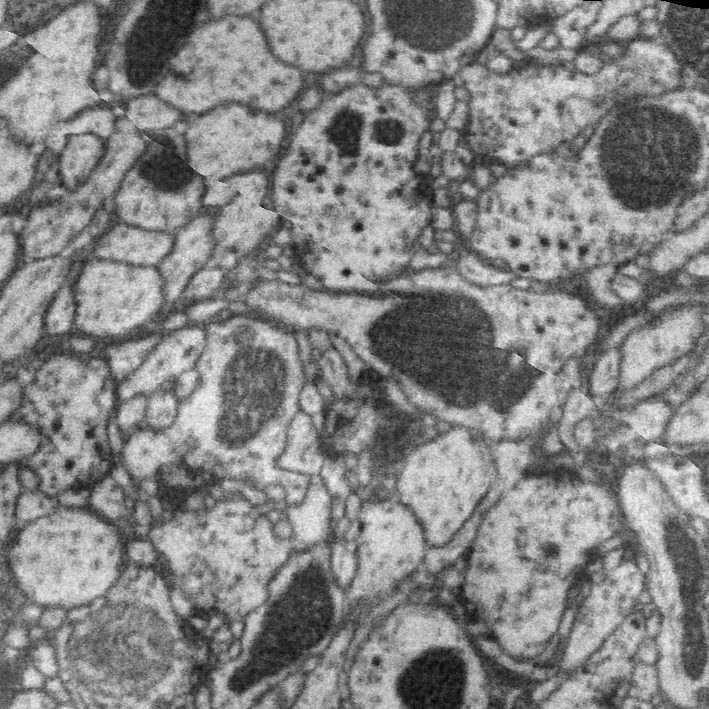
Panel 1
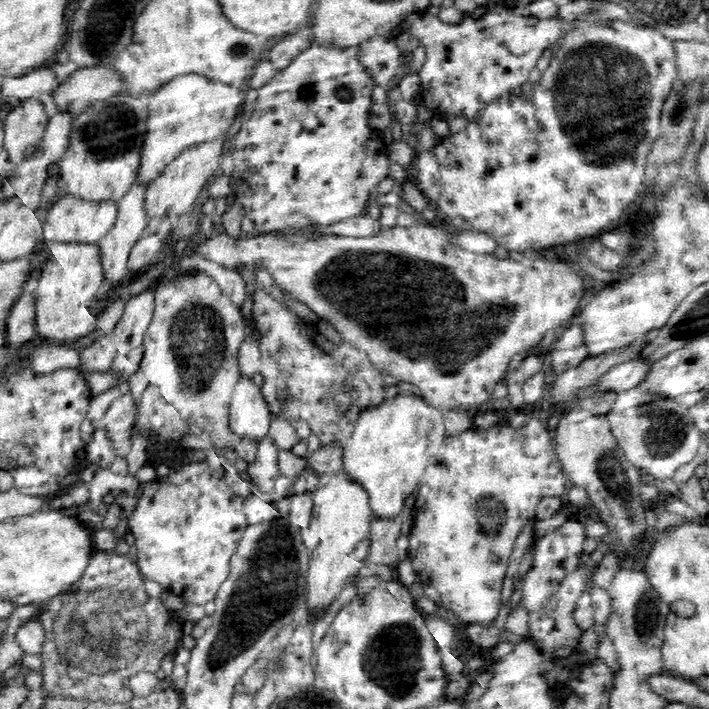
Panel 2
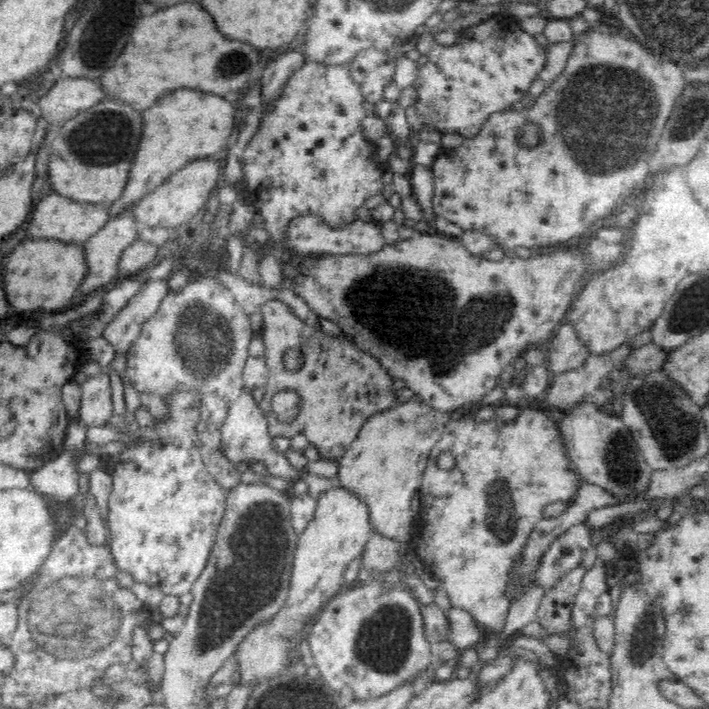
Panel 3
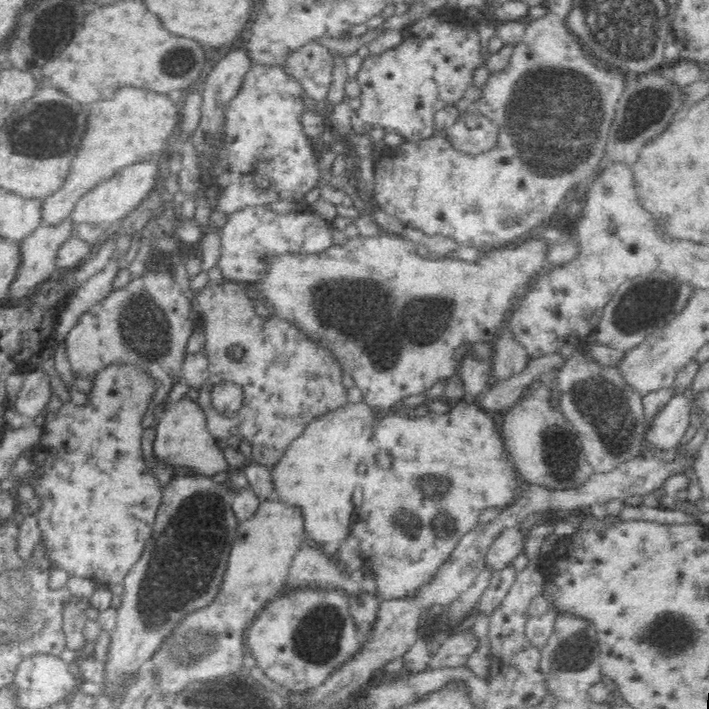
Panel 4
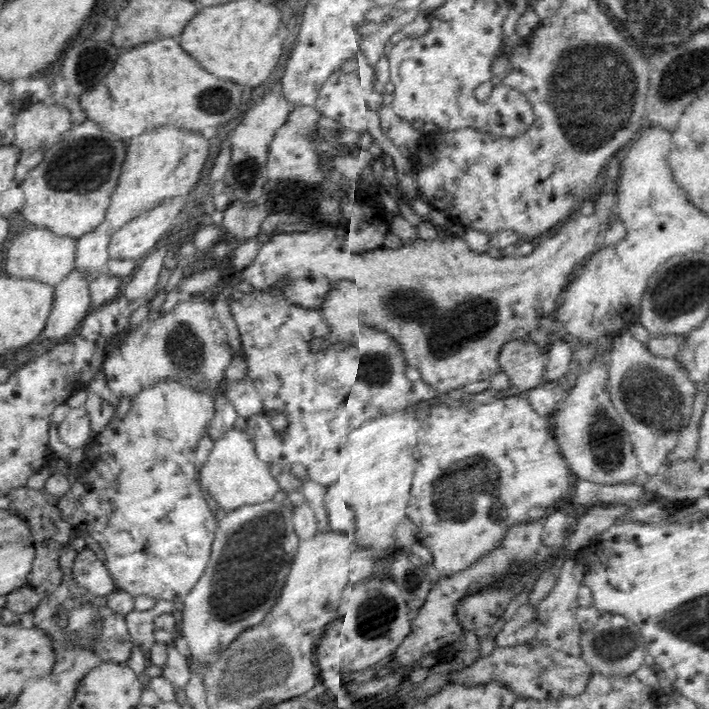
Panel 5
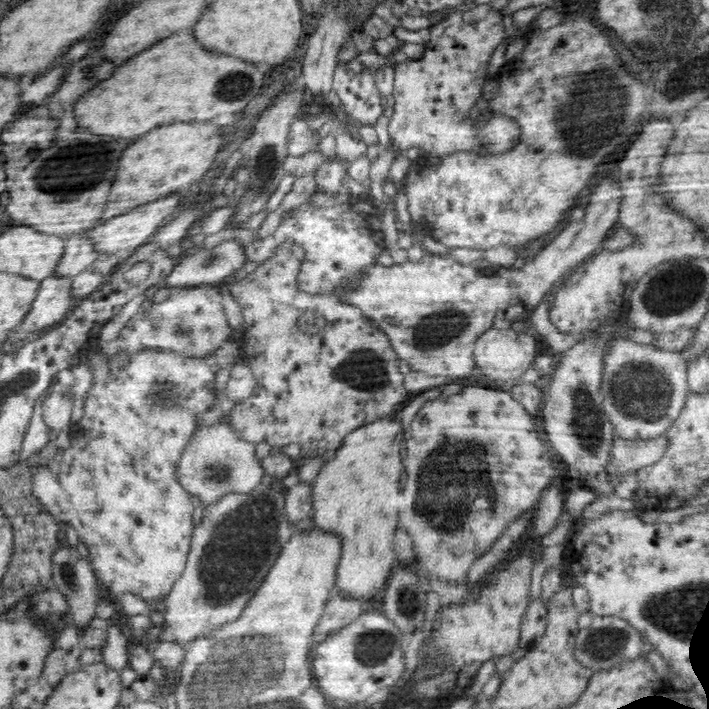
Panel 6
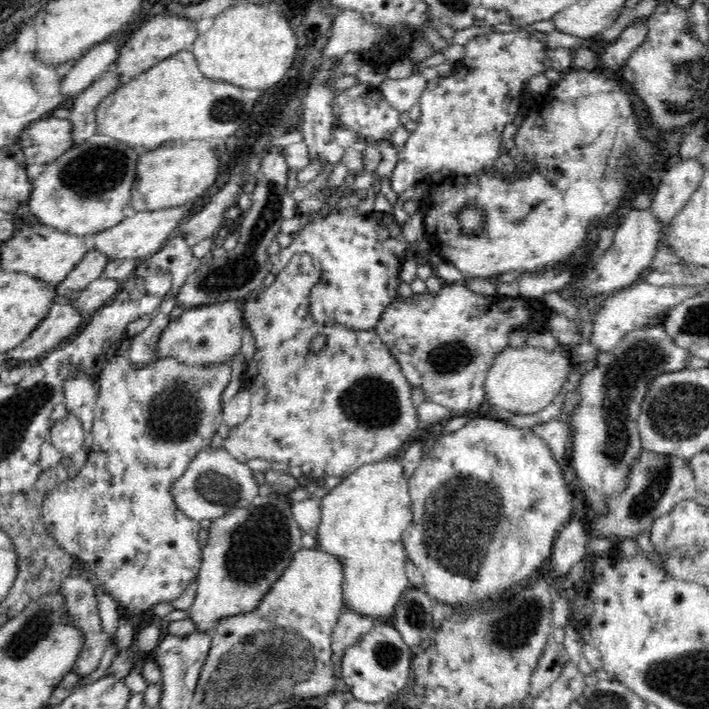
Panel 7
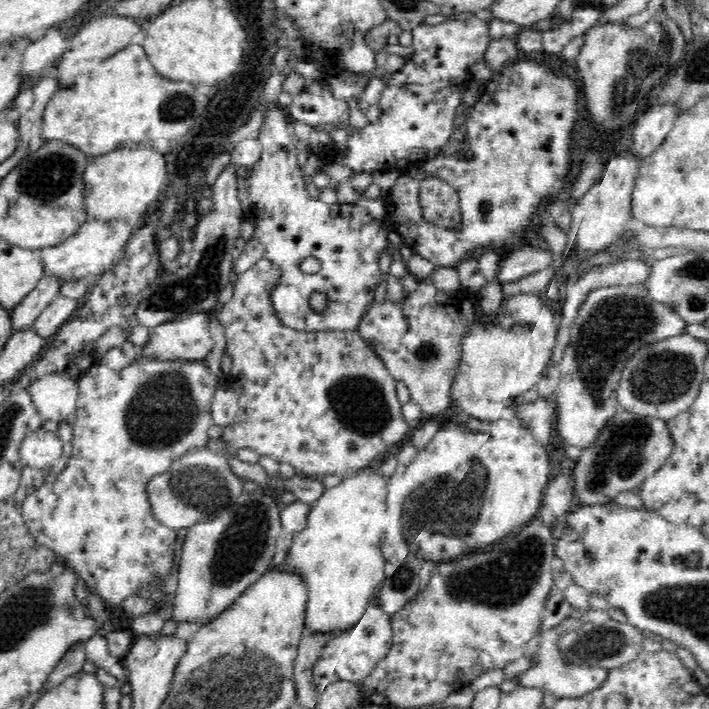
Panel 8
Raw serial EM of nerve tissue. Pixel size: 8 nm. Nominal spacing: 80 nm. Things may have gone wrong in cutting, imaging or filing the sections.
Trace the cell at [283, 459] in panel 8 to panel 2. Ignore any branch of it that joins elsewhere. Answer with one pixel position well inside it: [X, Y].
[307, 377]

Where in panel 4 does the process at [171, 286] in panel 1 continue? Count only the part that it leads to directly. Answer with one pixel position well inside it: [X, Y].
[39, 263]

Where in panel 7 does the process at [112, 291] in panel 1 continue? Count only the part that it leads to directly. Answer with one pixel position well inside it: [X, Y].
[2, 308]

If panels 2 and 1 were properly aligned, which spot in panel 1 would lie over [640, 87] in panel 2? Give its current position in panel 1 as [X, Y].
[684, 146]

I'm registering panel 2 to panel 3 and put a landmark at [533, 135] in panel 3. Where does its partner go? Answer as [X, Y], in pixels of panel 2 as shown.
[527, 120]

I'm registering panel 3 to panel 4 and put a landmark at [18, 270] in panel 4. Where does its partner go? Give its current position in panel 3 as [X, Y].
[71, 281]

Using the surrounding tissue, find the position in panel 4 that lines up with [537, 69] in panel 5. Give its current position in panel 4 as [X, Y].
[498, 94]

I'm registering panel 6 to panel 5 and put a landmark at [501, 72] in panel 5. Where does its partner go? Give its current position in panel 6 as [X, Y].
[499, 94]

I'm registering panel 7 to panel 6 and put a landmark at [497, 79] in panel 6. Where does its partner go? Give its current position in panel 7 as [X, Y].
[537, 109]

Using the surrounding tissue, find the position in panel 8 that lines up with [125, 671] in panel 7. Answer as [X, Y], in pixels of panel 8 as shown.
[108, 670]

